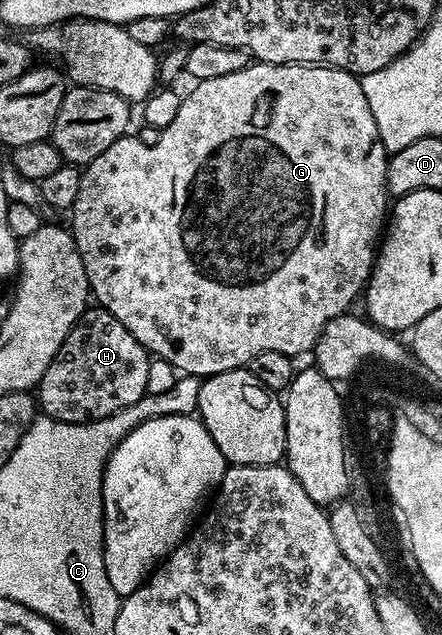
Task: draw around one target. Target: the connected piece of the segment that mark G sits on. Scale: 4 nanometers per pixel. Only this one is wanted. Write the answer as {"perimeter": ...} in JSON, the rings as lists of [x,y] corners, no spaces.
{"perimeter":[[[253,61],[249,66],[239,69],[235,73],[227,73],[227,77],[203,79],[194,87],[197,88],[189,96],[186,94],[182,98],[179,113],[175,113],[175,121],[171,121],[171,125],[161,128],[161,136],[156,145],[148,147],[143,145],[143,141],[126,133],[119,141],[115,141],[115,145],[103,149],[103,153],[99,153],[99,157],[95,157],[95,161],[84,164],[79,181],[79,197],[75,197],[75,205],[71,208],[71,216],[73,215],[71,230],[75,245],[79,249],[79,257],[83,261],[83,269],[87,273],[89,290],[95,303],[97,299],[96,306],[102,311],[111,313],[111,317],[115,317],[115,321],[119,321],[119,325],[123,325],[123,329],[127,329],[127,333],[131,333],[131,337],[135,337],[135,341],[139,341],[139,345],[143,345],[150,356],[169,362],[181,375],[208,377],[244,368],[255,357],[259,357],[259,353],[283,353],[290,357],[298,357],[297,355],[303,354],[304,351],[305,354],[312,352],[325,326],[335,317],[346,314],[352,308],[349,306],[356,299],[358,302],[359,296],[364,292],[369,276],[373,274],[375,252],[378,250],[379,240],[382,238],[383,228],[387,223],[387,208],[390,206],[391,196],[385,185],[389,155],[379,137],[375,117],[371,117],[367,97],[363,97],[360,78],[352,75],[351,72],[338,67],[319,67],[307,63],[258,63]]]}

